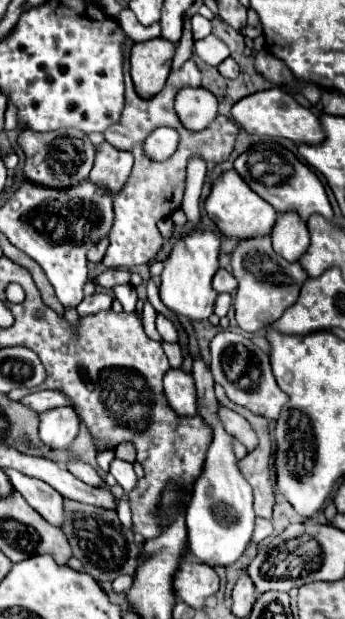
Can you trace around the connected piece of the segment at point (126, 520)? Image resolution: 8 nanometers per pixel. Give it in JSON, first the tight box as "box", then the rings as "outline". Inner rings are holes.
{"box":[116,497,132,529],"outline":[[[122,497],[122,499],[118,501],[116,511],[118,511],[118,517],[120,517],[122,525],[126,525],[126,527],[130,527],[130,529],[132,529],[132,525],[130,525],[130,503],[128,503],[128,499],[126,499],[126,497]]]}

